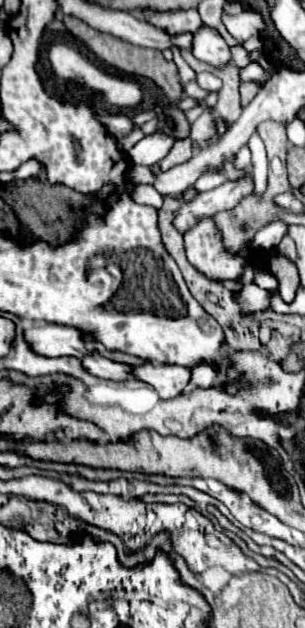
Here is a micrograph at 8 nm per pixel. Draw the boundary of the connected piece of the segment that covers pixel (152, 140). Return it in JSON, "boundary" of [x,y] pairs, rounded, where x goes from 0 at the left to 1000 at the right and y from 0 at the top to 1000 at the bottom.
{"boundary":[[[492,212],[479,218],[466,218],[426,240],[420,247],[433,250],[433,256],[446,263],[479,263],[498,266],[511,260],[525,260],[564,237],[570,231],[570,218],[551,212]]]}

